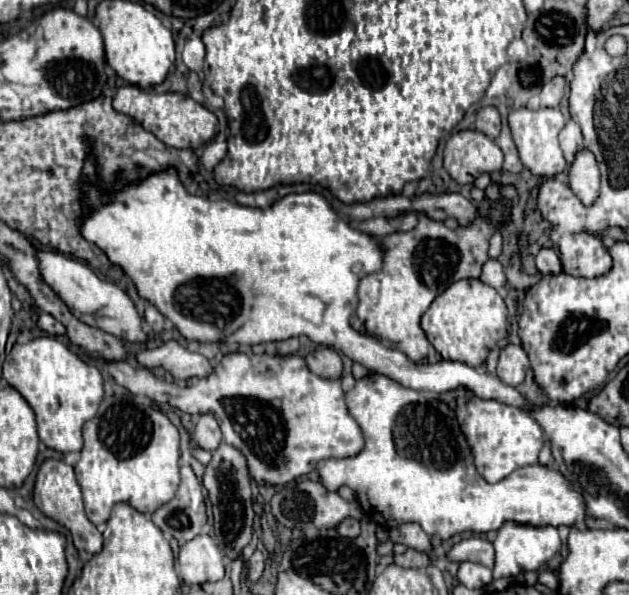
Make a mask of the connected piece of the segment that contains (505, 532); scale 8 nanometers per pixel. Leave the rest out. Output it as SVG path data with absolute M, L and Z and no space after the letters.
M506 522L494 540L496 548L496 564L494 564L493 579L514 578L524 572L538 572L540 568L548 566L548 562L560 552L562 542L558 536L558 530L554 526L534 528L534 526L522 526L514 522Z

